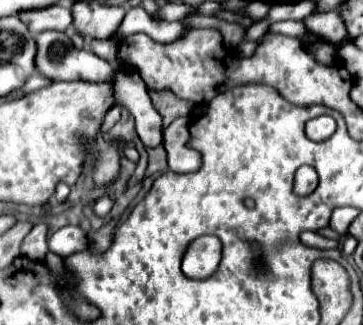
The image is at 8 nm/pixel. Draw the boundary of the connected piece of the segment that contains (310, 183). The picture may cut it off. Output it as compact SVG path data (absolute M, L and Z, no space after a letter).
M311 166L300 167L294 177L294 193L299 195L309 195L319 183L319 178L316 170Z

